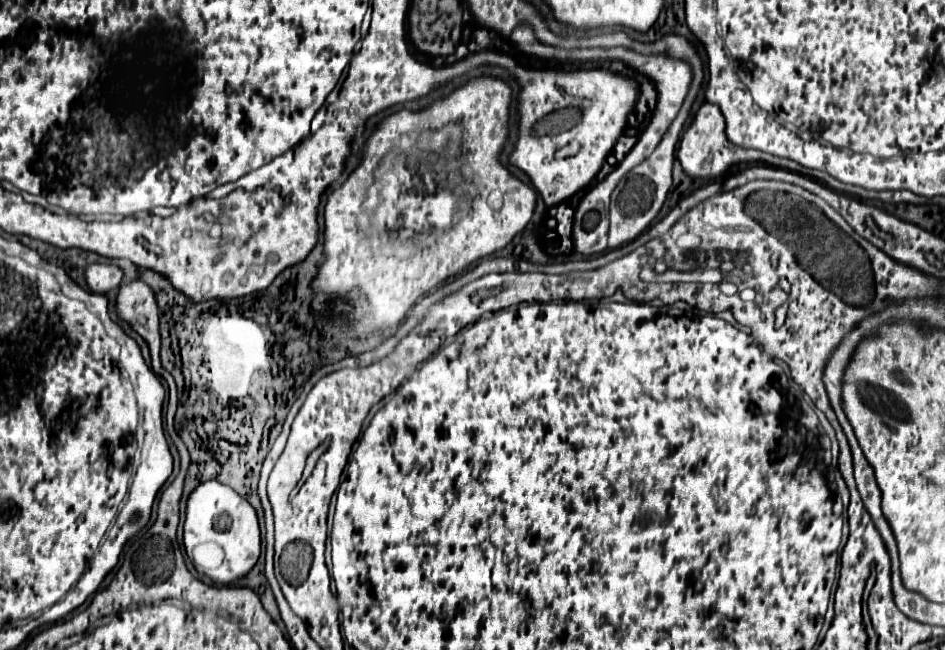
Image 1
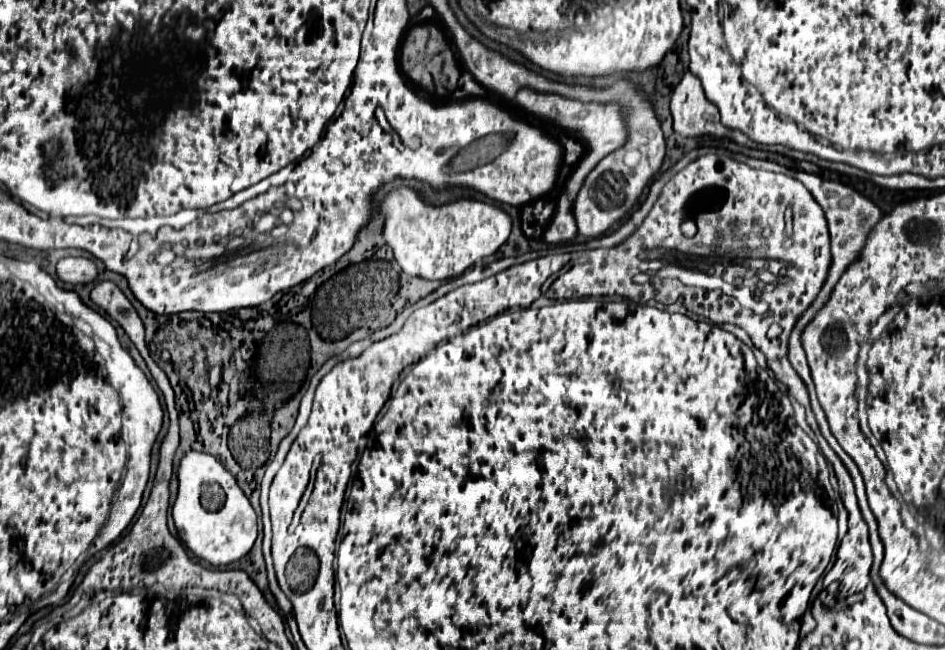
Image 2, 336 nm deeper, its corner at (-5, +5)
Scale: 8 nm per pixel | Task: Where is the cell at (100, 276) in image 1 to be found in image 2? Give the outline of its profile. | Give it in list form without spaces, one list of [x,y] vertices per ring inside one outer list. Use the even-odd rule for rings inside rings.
[[[64,257],[58,261],[56,271],[64,283],[72,283],[72,285],[92,283],[98,277],[98,269],[94,261],[84,259],[84,257]]]

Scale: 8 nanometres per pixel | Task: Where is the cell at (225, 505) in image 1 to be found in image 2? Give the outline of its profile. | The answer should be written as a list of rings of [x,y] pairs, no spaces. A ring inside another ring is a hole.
[[[190,451],[178,467],[178,497],[172,509],[180,539],[194,556],[211,566],[226,566],[242,559],[256,541],[256,513],[232,473],[208,453]]]

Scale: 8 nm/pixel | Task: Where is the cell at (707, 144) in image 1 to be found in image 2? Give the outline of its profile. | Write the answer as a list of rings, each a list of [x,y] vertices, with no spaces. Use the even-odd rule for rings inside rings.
[[[686,73],[682,81],[674,87],[670,101],[674,131],[680,137],[716,137],[718,135],[718,117],[716,105],[712,105],[698,81],[698,77]]]

